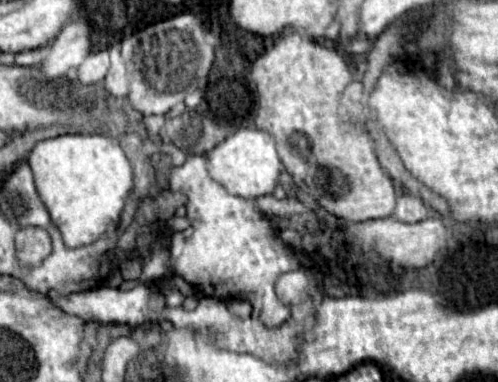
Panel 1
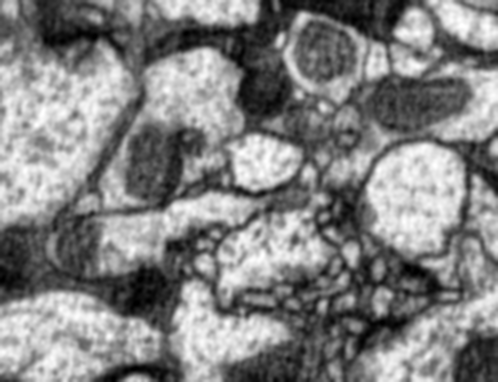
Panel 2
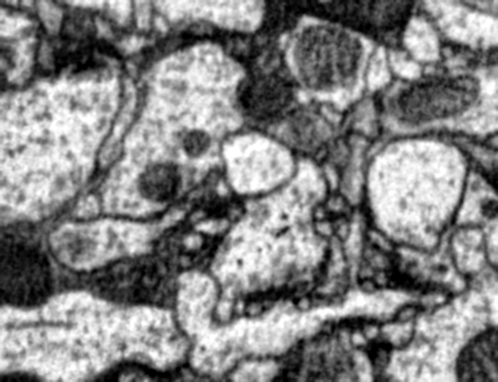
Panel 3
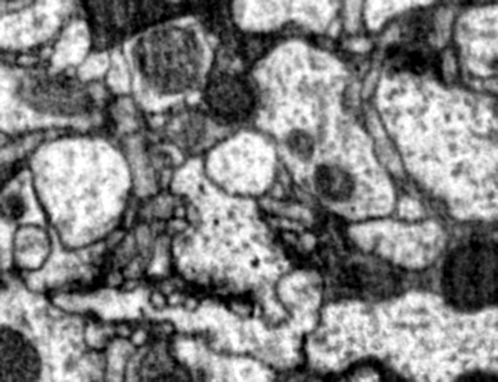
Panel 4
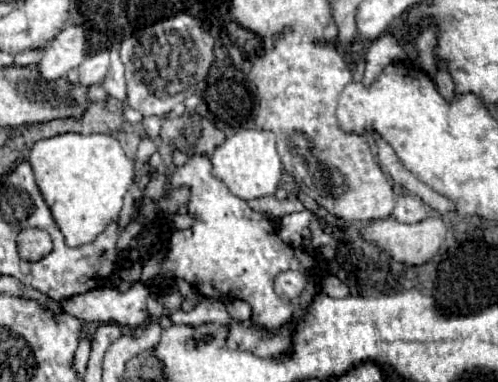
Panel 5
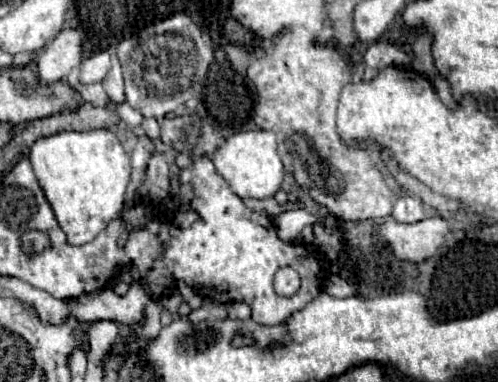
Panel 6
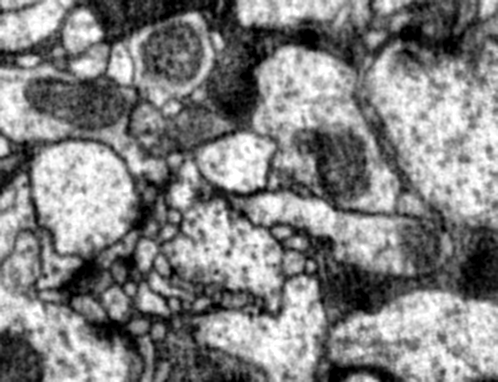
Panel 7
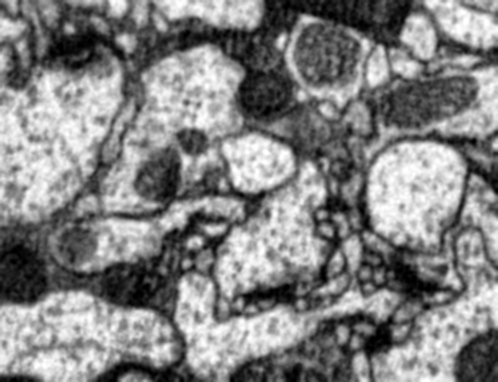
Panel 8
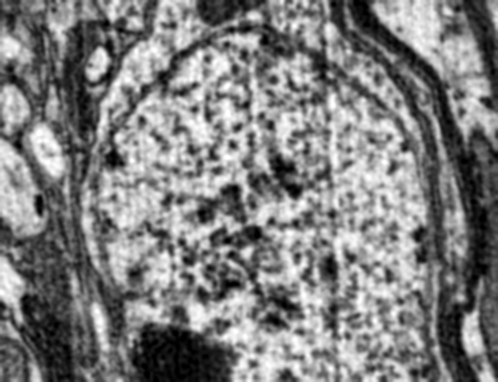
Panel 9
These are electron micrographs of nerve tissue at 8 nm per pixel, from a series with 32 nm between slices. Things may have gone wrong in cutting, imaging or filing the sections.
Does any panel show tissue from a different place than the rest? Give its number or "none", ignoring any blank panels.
9

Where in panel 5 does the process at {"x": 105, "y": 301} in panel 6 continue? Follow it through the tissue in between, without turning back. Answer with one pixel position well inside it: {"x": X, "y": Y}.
{"x": 103, "y": 305}

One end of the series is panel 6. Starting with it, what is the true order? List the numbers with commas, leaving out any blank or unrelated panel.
6, 5, 1, 4, 3, 8, 7, 2

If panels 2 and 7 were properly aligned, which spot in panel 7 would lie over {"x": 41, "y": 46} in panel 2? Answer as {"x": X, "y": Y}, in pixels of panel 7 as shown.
{"x": 456, "y": 46}

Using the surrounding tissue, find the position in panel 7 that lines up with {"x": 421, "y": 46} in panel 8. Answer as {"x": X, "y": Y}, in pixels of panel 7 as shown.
{"x": 76, "y": 46}

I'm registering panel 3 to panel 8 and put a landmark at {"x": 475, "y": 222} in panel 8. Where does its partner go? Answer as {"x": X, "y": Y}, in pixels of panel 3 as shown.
{"x": 475, "y": 222}

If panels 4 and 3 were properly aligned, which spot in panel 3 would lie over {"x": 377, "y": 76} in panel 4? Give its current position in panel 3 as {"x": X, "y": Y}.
{"x": 120, "y": 76}

